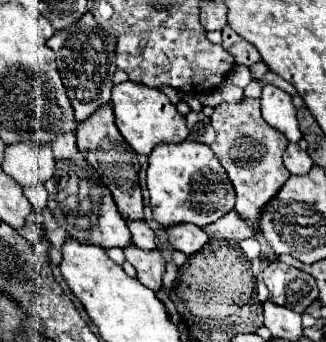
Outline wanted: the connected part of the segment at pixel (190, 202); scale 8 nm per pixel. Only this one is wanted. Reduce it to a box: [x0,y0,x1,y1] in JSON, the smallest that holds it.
[146,140,234,228]

